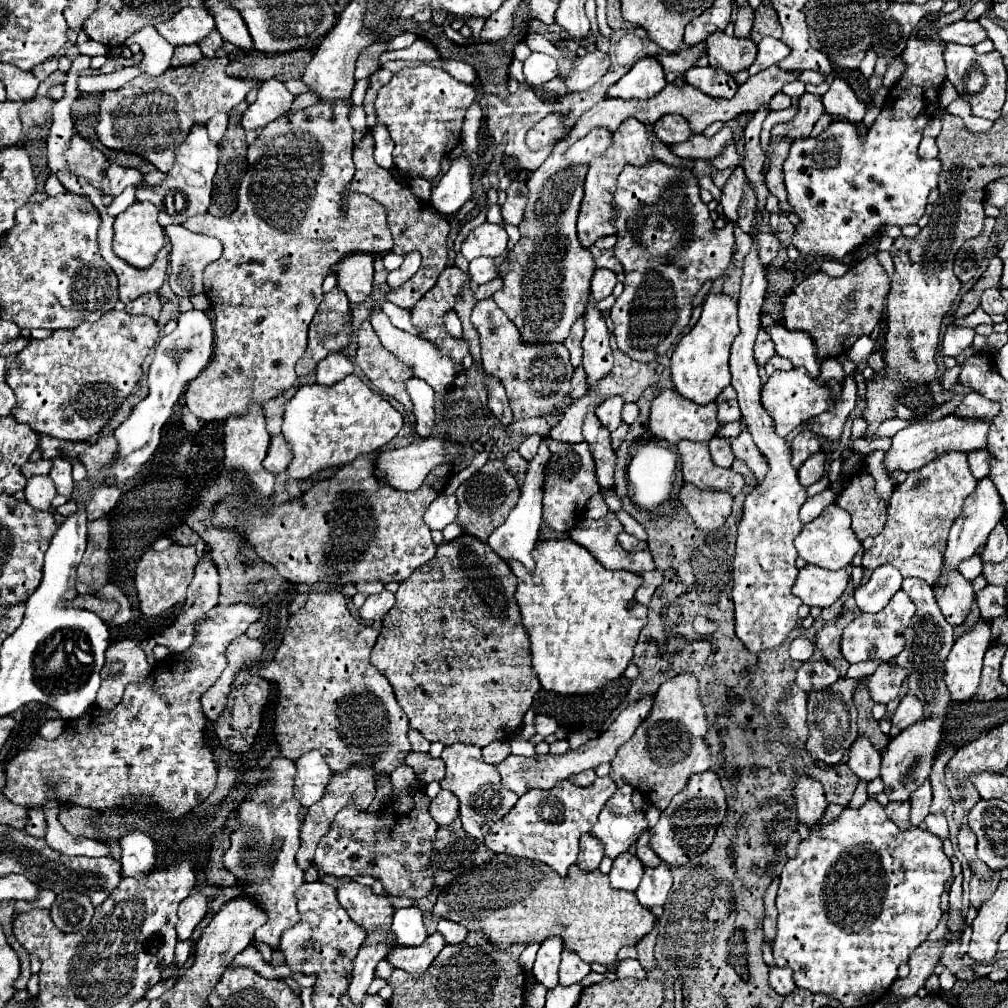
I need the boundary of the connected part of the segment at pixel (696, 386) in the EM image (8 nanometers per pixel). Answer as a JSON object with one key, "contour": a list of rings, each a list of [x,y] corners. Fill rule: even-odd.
{"contour":[[[712,292],[702,306],[702,316],[696,326],[678,342],[670,358],[670,378],[680,396],[696,404],[708,404],[714,402],[726,386],[730,386],[730,346],[740,332],[736,308],[738,306],[730,296]]]}

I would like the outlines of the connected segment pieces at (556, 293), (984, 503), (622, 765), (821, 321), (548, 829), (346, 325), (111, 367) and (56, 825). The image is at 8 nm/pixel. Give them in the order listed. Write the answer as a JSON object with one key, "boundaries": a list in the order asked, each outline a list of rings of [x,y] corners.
{"boundaries":[[[[556,144],[546,162],[528,180],[528,204],[524,210],[524,218],[518,224],[520,240],[508,252],[508,272],[502,276],[504,288],[492,296],[494,302],[504,310],[504,314],[518,326],[526,342],[562,342],[568,336],[572,324],[584,312],[590,278],[596,270],[590,252],[582,248],[576,238],[576,216],[584,196],[582,186],[588,166],[566,164],[566,160],[562,158],[564,150],[566,144]]],[[[990,476],[982,478],[976,486],[976,490],[964,500],[962,504],[962,512],[960,516],[952,522],[952,528],[950,528],[950,534],[948,534],[948,546],[946,546],[946,552],[944,552],[944,560],[948,564],[948,568],[958,568],[958,564],[964,560],[964,558],[970,558],[972,554],[976,554],[976,548],[982,546],[990,534],[990,530],[1000,522],[1004,514],[1004,504],[1002,504],[1002,496],[998,494],[994,482]]],[[[680,674],[658,688],[650,716],[618,750],[616,758],[612,760],[610,776],[618,780],[618,786],[630,782],[630,778],[644,778],[646,788],[640,788],[640,792],[658,810],[664,810],[688,784],[692,774],[700,774],[710,768],[710,750],[704,742],[704,734],[706,718],[698,698],[698,682],[690,674]]],[[[868,256],[866,260],[858,262],[852,270],[838,278],[832,278],[818,270],[810,274],[806,280],[802,280],[786,296],[782,322],[788,330],[806,332],[814,340],[816,354],[822,360],[834,358],[848,352],[860,336],[870,334],[876,328],[876,324],[882,318],[888,288],[888,274],[878,264],[876,256]]],[[[610,776],[596,778],[594,784],[580,788],[564,780],[556,784],[550,792],[530,790],[524,794],[516,806],[500,820],[492,824],[484,824],[484,844],[496,854],[510,854],[530,860],[540,860],[554,868],[560,876],[566,876],[568,868],[578,860],[578,840],[584,832],[596,824],[600,810],[614,794],[616,784]]],[[[334,288],[328,294],[324,294],[324,300],[320,302],[318,312],[314,314],[314,320],[308,330],[308,346],[306,346],[304,356],[296,364],[296,374],[304,376],[304,374],[314,372],[316,364],[322,358],[326,358],[332,352],[342,352],[350,344],[350,340],[352,340],[352,308],[350,308],[346,292],[342,292],[340,288]]],[[[108,310],[98,322],[82,322],[70,330],[54,330],[52,336],[44,340],[30,340],[30,344],[10,362],[6,376],[8,386],[16,394],[12,416],[18,422],[28,424],[34,432],[70,442],[88,442],[136,390],[142,378],[142,362],[150,348],[156,346],[158,338],[160,330],[156,320],[148,316],[132,316],[124,310]]],[[[46,798],[44,806],[42,806],[46,820],[48,820],[48,834],[46,834],[46,842],[50,844],[50,848],[54,848],[60,854],[68,854],[68,856],[108,856],[110,850],[100,844],[98,840],[92,838],[74,838],[70,836],[64,826],[58,822],[58,812],[60,812],[60,804],[54,802],[54,798]]]]}

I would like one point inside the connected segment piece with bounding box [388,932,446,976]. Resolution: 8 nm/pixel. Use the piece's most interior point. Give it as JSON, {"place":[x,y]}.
{"place":[415,959]}

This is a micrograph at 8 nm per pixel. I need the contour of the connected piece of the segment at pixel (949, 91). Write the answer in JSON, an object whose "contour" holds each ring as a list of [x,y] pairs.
{"contour":[[[946,79],[940,89],[938,103],[946,108],[952,100],[958,100],[958,98],[960,98],[960,94],[956,94],[956,88]]]}

